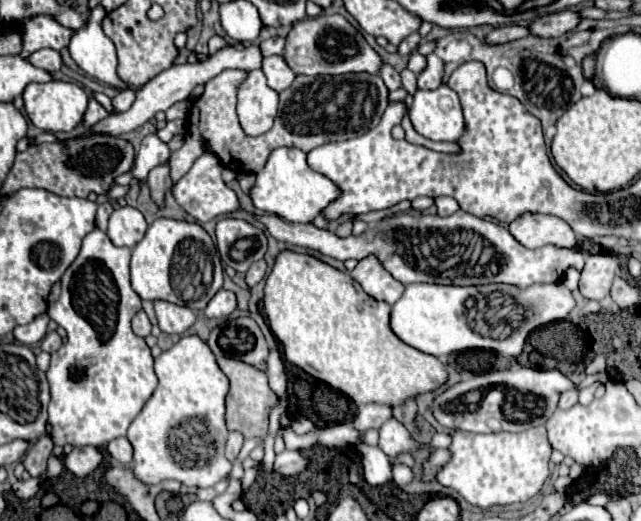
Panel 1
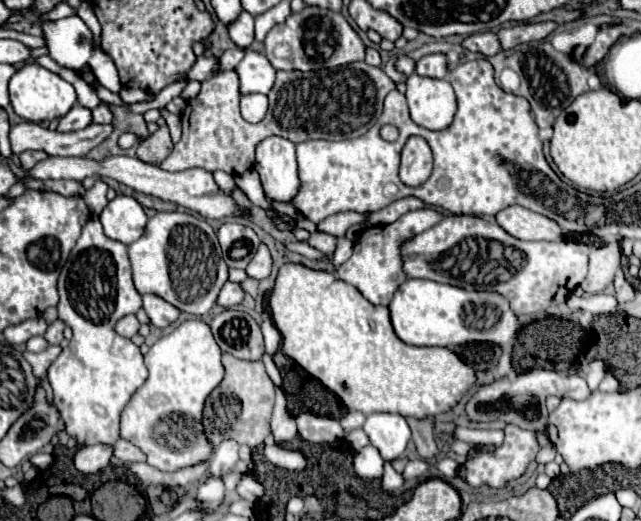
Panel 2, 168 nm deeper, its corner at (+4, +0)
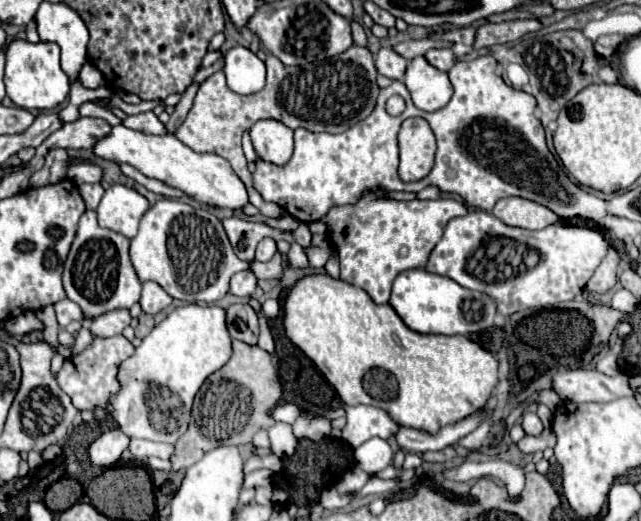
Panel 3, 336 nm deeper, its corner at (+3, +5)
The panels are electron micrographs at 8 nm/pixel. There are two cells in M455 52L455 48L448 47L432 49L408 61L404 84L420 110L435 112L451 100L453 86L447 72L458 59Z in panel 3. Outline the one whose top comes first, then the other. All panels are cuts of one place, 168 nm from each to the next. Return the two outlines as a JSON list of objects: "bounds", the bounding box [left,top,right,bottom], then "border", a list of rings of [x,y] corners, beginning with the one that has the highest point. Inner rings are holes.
[{"bounds":[425,48,458,72],"border":[[[441,48],[429,50],[425,55],[425,59],[428,60],[429,64],[435,66],[435,68],[441,70],[441,72],[449,72],[451,67],[457,61],[458,56],[455,56],[456,50],[451,48]]]},{"bounds":[404,56,453,112],"border":[[[416,56],[408,61],[404,84],[412,102],[420,110],[435,112],[451,100],[453,86],[446,72],[435,68],[425,59]]]}]

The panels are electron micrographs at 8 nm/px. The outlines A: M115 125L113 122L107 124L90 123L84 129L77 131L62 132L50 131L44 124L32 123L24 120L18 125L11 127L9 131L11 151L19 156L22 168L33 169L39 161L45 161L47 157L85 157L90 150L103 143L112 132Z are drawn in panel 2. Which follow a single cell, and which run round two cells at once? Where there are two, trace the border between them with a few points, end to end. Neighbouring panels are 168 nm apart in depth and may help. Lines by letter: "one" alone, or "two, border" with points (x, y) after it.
A: two, border (18, 155), (26, 149), (41, 149), (49, 155)

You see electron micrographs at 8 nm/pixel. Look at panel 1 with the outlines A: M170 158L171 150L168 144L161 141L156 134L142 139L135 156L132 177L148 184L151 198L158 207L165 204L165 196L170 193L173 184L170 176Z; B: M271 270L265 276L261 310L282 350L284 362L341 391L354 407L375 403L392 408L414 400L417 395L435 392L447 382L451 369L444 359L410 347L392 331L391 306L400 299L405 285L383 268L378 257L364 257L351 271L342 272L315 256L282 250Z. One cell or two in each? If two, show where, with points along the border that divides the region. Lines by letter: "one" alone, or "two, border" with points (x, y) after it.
A: two, border (168, 162), (154, 166), (147, 173), (144, 181)
B: two, border (346, 274), (349, 274), (371, 296), (377, 300), (384, 300), (390, 306)

